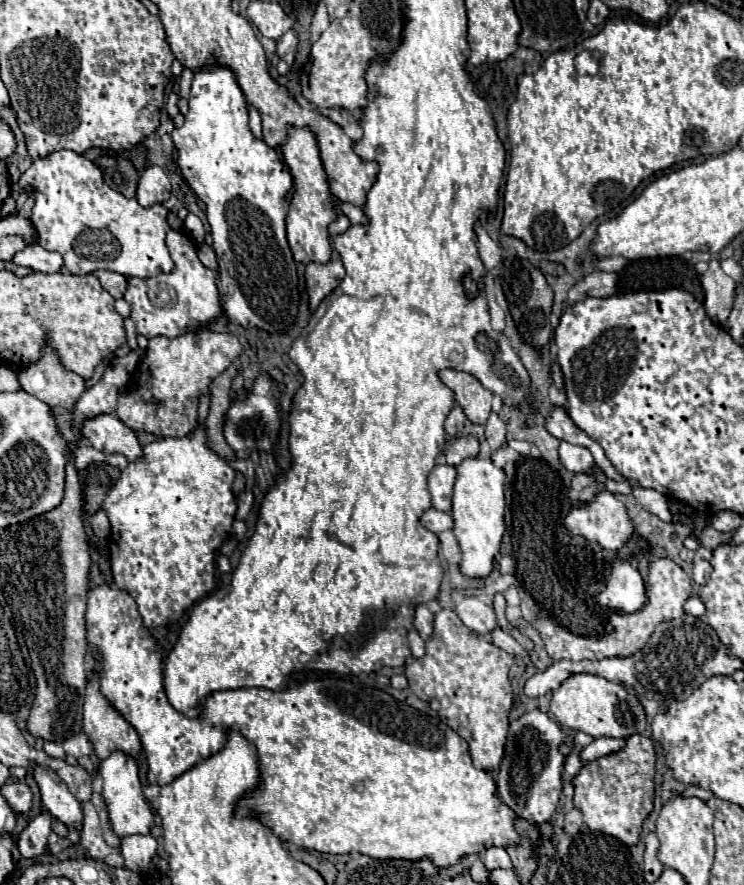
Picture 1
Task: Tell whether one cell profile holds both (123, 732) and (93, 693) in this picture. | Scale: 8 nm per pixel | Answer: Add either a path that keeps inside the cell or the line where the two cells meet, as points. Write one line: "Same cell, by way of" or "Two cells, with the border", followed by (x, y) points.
Same cell, by way of (95, 721)

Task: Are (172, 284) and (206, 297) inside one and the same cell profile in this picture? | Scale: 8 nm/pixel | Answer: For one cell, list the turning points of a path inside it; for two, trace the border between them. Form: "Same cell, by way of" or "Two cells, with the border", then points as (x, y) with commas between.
Same cell, by way of (181, 288), (206, 304)

